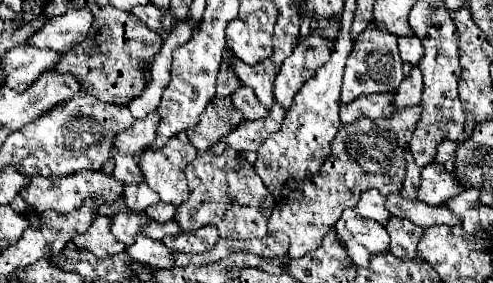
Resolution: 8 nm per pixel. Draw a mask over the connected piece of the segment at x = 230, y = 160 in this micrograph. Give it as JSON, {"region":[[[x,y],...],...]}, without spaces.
{"region":[[[203,151],[185,167],[185,175],[187,181],[193,183],[193,191],[189,199],[177,207],[173,217],[183,231],[195,231],[207,223],[213,223],[227,239],[261,239],[267,235],[267,219],[273,199],[269,199],[267,187],[261,183],[243,153],[225,151],[225,155],[217,157]]]}

